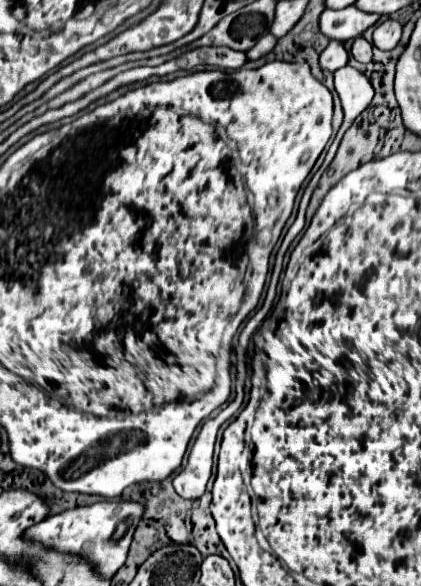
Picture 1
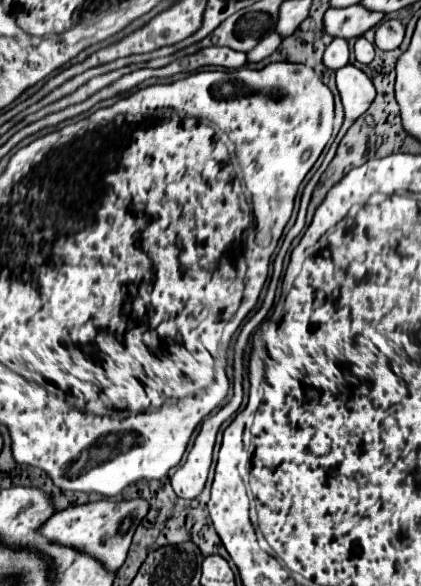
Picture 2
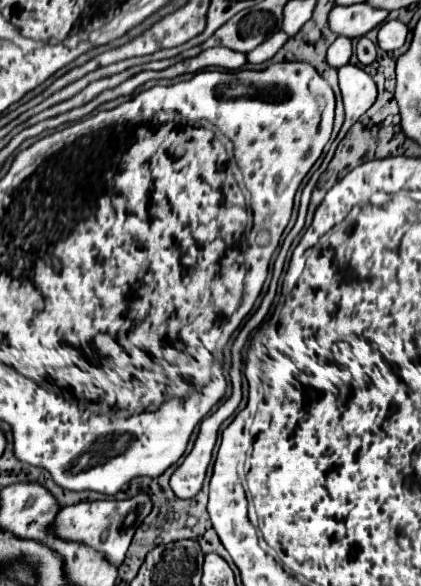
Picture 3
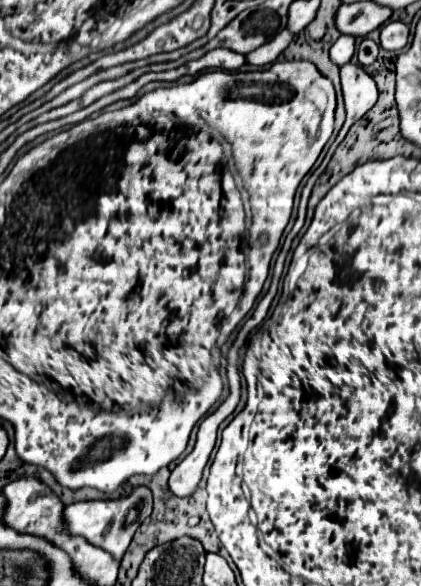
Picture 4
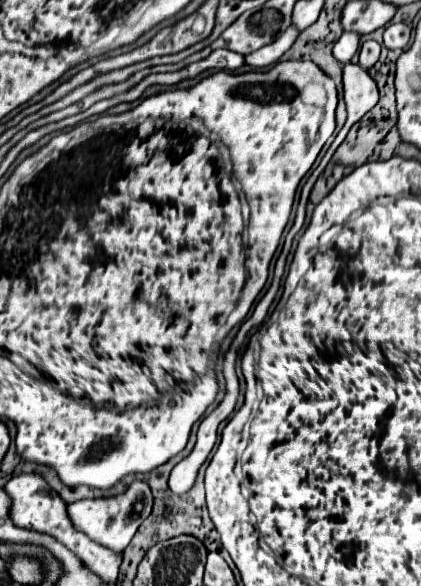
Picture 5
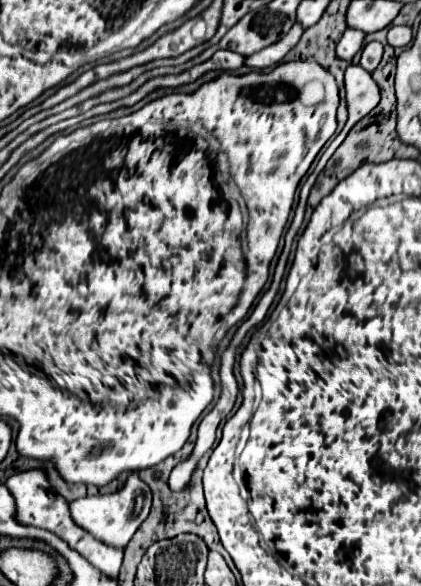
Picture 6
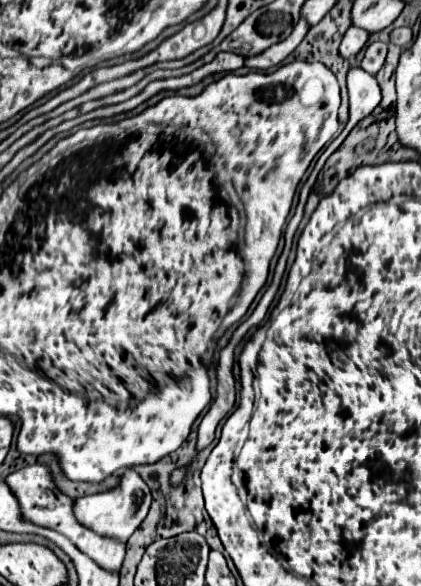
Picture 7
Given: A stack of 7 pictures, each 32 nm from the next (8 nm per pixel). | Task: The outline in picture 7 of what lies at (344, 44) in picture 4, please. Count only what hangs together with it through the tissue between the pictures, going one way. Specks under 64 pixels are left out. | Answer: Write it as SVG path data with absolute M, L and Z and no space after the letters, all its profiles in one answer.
M350 26L350 28L346 30L346 34L344 34L344 38L342 38L340 54L342 54L344 58L352 60L352 58L364 48L364 44L368 42L368 38L370 38L368 30L358 28L358 26Z

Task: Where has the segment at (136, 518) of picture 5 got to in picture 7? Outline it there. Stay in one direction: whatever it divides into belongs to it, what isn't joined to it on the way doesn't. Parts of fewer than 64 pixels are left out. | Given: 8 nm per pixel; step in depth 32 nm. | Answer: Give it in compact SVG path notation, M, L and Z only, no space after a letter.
M128 468L118 486L112 488L112 490L106 490L106 492L98 492L98 494L90 494L90 496L82 496L76 500L76 506L74 506L74 512L76 512L76 518L82 522L82 524L88 524L88 528L92 528L94 532L100 532L104 536L112 536L112 538L118 538L118 540L128 540L132 536L132 532L142 524L142 520L146 518L148 514L148 508L150 508L150 502L152 502L152 496L150 496L150 488L146 486L146 482L138 476L136 470Z

